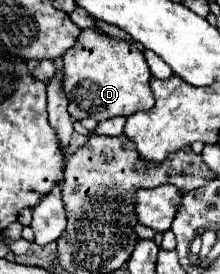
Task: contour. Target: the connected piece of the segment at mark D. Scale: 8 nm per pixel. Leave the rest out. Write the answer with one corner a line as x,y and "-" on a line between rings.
82,30
76,46
62,56
62,90
68,96
68,112
72,118
82,120
92,116
108,120
114,116
130,116
146,112
154,106
150,92
150,70
142,50
118,38
102,36
94,30

